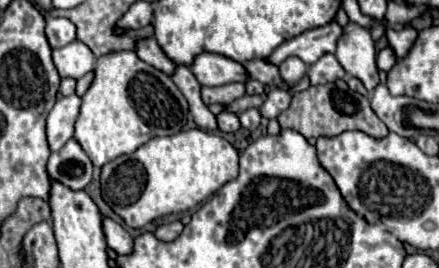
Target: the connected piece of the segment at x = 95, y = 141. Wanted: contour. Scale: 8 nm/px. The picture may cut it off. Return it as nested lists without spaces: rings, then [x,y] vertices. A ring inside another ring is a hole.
[[[125,50],[111,52],[97,60],[95,80],[83,96],[81,114],[75,122],[75,140],[81,144],[85,154],[91,158],[93,166],[101,168],[103,164],[115,160],[117,156],[135,152],[139,146],[143,146],[147,140],[155,136],[171,136],[171,134],[181,132],[187,124],[187,116],[189,116],[187,100],[167,74],[145,64],[135,52],[125,52]]]

